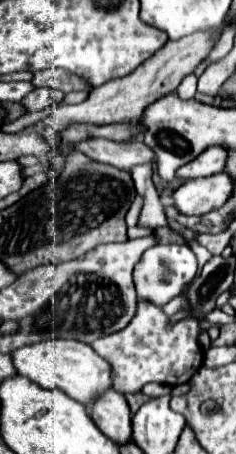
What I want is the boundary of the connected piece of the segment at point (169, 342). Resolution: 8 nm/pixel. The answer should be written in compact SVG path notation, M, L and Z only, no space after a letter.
M139 298L133 320L119 332L95 340L93 350L105 358L113 368L113 388L121 394L139 392L147 382L159 382L167 386L187 384L191 376L203 366L201 346L197 342L201 326L193 318L179 320L177 324L163 312L161 306Z

